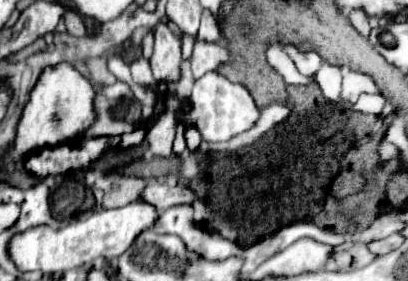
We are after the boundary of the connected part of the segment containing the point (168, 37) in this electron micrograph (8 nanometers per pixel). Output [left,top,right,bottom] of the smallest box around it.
[151,23,181,83]

